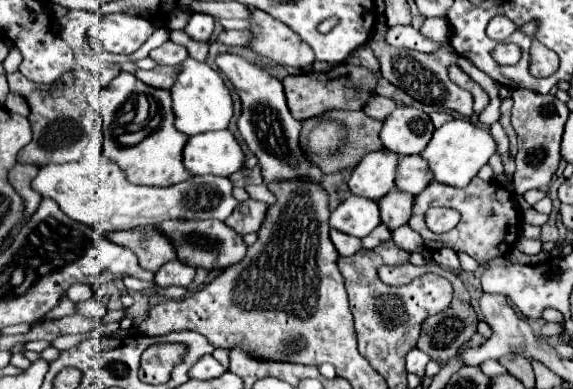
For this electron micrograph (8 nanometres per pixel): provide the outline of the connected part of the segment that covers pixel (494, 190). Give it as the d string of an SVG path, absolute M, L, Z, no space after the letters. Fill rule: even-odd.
M473 178L473 182L467 188L449 188L441 182L431 182L415 198L415 208L413 208L413 216L409 220L409 226L421 234L425 248L429 248L429 250L451 248L455 252L469 254L479 264L487 264L489 260L493 260L497 256L505 256L511 250L511 246L515 244L515 238L519 238L521 216L519 216L519 212L515 212L511 190L507 190L505 186L499 186L497 182L491 184L491 182L485 182L481 178ZM431 206L457 208L461 212L461 222L445 234L431 232L425 224L425 212Z

